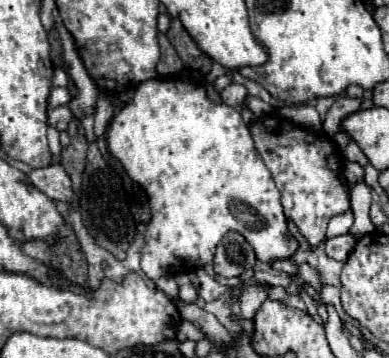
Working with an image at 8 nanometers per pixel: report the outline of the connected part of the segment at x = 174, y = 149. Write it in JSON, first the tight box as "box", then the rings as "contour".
{"box":[107,79,297,281],"contour":[[[149,79],[149,81],[143,81],[139,87],[137,87],[137,93],[135,97],[111,119],[109,123],[109,129],[107,129],[107,145],[109,145],[109,151],[113,157],[117,157],[127,175],[139,183],[147,195],[149,195],[149,207],[151,207],[151,223],[147,227],[147,233],[145,233],[145,241],[147,245],[143,247],[143,255],[141,255],[141,269],[147,273],[147,277],[151,277],[153,281],[157,281],[161,275],[165,273],[179,273],[179,271],[193,271],[197,267],[203,267],[207,263],[213,261],[213,255],[215,255],[215,247],[217,243],[221,241],[221,237],[227,233],[227,231],[237,231],[241,233],[249,245],[255,249],[255,255],[259,261],[263,263],[273,263],[273,261],[279,261],[279,259],[289,259],[297,247],[295,247],[295,241],[291,239],[289,231],[287,231],[287,219],[285,219],[285,213],[283,213],[283,207],[281,207],[281,201],[279,201],[279,191],[273,183],[273,177],[269,173],[269,169],[265,167],[261,155],[257,153],[255,145],[253,145],[253,139],[251,139],[251,133],[249,133],[249,127],[243,123],[241,119],[241,113],[225,103],[211,103],[209,97],[207,97],[207,91],[205,87],[201,85],[195,85],[195,83],[189,83],[189,81],[181,81],[181,79]]]}

